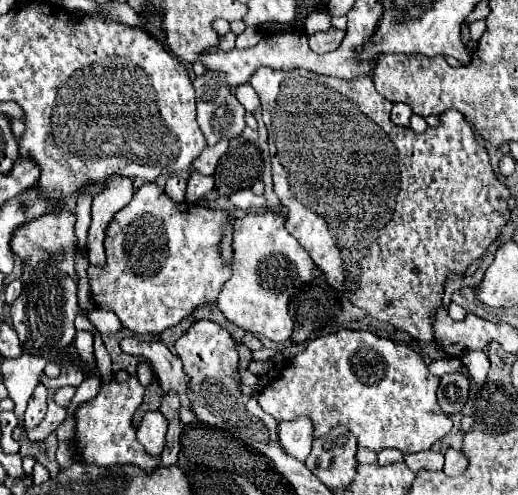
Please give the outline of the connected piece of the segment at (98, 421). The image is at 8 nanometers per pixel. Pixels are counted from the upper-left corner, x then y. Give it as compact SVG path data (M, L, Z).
M130 375L126 383L102 383L98 395L76 411L76 453L82 463L98 467L136 465L142 471L152 471L156 465L160 465L160 459L148 455L142 443L136 439L136 427L132 419L134 411L142 403L142 395L144 387L136 377Z

